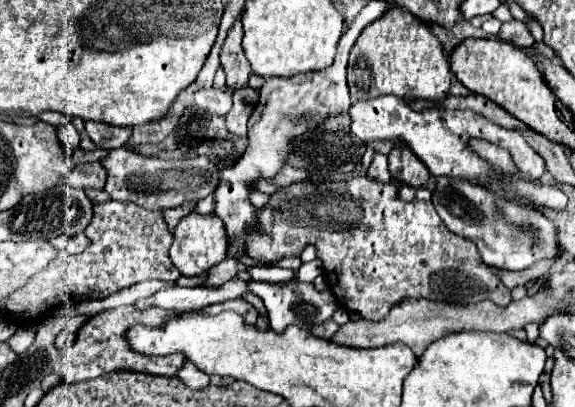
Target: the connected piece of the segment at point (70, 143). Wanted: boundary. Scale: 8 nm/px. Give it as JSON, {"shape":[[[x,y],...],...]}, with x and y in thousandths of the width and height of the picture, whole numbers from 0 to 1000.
{"shape":[[[111,305],[111,310],[99,312],[99,319],[101,342],[104,344],[104,354],[108,354],[108,364],[111,364],[118,378],[125,378],[125,373],[136,364],[136,349],[139,349],[136,324],[129,319],[125,305]]]}

